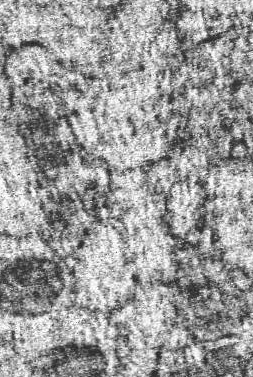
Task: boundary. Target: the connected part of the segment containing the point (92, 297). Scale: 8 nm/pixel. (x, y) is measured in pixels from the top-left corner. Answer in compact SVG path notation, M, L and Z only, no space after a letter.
M97 220L89 230L81 244L81 248L75 252L73 260L77 282L75 282L75 294L79 302L91 310L113 310L117 304L133 298L133 294L141 288L141 284L135 278L133 266L129 258L125 256L123 240L117 232L117 228L111 222Z

